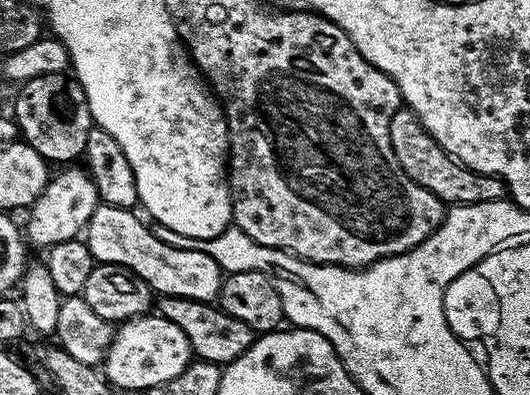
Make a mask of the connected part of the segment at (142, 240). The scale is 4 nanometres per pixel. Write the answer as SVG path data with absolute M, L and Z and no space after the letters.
M97 204L84 240L96 263L120 264L142 277L151 290L160 297L178 296L199 303L215 302L220 295L224 272L211 252L200 249L182 249L164 243L131 208Z

